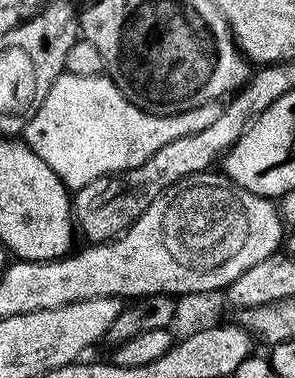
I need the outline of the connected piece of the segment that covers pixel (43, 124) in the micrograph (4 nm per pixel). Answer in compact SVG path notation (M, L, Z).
M66 73L51 85L47 97L29 118L23 141L55 169L66 187L76 189L104 175L130 171L163 145L207 129L220 117L221 108L222 104L215 102L178 115L152 115L131 105L108 74L75 77Z

